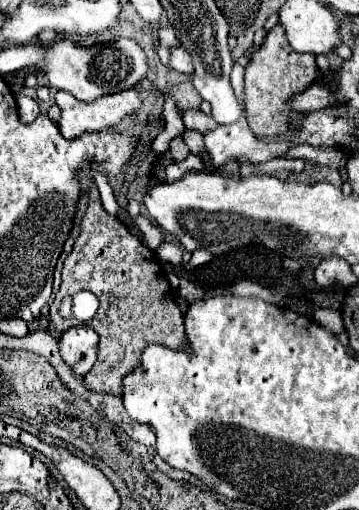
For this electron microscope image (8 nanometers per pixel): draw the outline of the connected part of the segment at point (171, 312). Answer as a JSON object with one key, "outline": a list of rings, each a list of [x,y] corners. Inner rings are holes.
{"outline":[[[92,183],[88,189],[88,209],[80,221],[80,235],[74,241],[72,253],[62,267],[62,285],[50,307],[50,319],[54,327],[64,333],[74,319],[64,321],[58,315],[58,305],[66,295],[78,291],[92,291],[100,301],[96,317],[88,323],[98,335],[98,359],[92,371],[84,377],[84,387],[94,393],[108,393],[122,397],[122,381],[128,371],[140,365],[140,355],[150,343],[170,343],[172,349],[180,349],[184,343],[184,315],[174,303],[170,283],[156,253],[150,251],[136,235],[128,231],[116,217],[108,215],[102,207],[98,187]],[[108,297],[118,297],[118,305],[110,307]]]}

